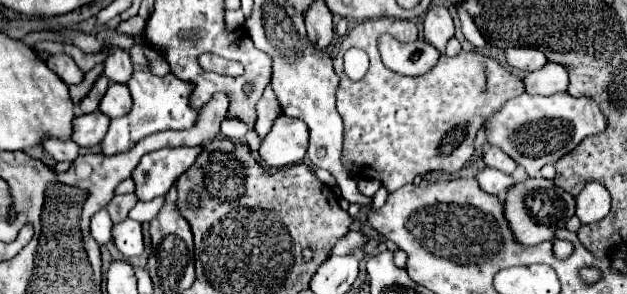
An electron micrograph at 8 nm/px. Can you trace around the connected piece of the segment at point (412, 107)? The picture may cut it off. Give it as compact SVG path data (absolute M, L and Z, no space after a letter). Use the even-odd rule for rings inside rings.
M381 17L381 19L357 23L347 33L347 37L341 43L339 55L333 59L333 67L339 75L339 87L335 91L335 99L337 99L337 111L345 123L343 165L349 171L353 171L351 173L353 177L377 179L387 187L387 191L395 191L407 183L413 183L417 175L425 175L427 171L433 171L433 169L445 171L445 173L459 171L471 159L475 151L473 149L475 133L481 129L485 119L491 117L497 111L497 107L503 107L505 101L525 93L525 85L521 77L513 75L499 61L479 55L479 53L465 53L465 51L461 51L457 57L441 55L439 63L421 77L405 77L405 75L393 73L381 63L381 57L377 51L379 37L385 33L395 39L407 39L407 41L417 39L417 27L413 21ZM351 47L359 47L367 51L369 61L371 61L367 75L359 81L347 81L347 75L343 71L343 53Z

